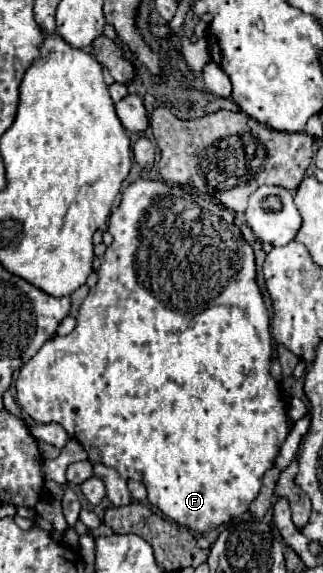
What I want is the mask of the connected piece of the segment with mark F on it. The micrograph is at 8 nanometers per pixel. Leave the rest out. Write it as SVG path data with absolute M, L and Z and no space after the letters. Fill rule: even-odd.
M138 178L134 180L122 194L122 200L120 200L120 206L118 210L110 216L108 220L108 232L112 234L112 244L106 248L106 254L102 256L102 266L98 270L98 284L88 292L86 300L82 302L80 306L80 312L76 316L76 328L68 334L68 336L56 336L52 340L48 340L38 352L36 356L22 366L20 374L18 374L18 380L16 380L16 400L20 404L20 408L36 422L40 424L48 424L48 422L56 422L60 426L64 426L64 430L70 434L70 438L74 438L78 444L82 444L82 448L88 452L88 460L90 462L102 462L110 468L114 468L124 480L132 478L132 480L140 480L146 490L148 490L148 502L156 508L162 510L162 514L166 514L170 520L178 522L180 526L186 526L190 530L196 530L200 534L228 522L230 518L234 516L240 516L242 512L248 510L248 506L252 504L252 500L258 496L258 490L262 486L262 476L264 472L274 464L274 458L278 456L278 450L280 450L280 444L286 440L290 428L292 428L292 422L288 420L286 416L286 404L284 400L280 398L280 390L278 390L278 382L270 376L270 356L272 356L272 336L270 336L270 318L268 318L268 310L266 310L266 304L264 304L264 296L260 292L260 286L256 282L256 260L254 260L254 252L252 252L252 246L242 238L242 232L240 228L234 224L234 212L212 202L212 200L206 200L202 196L196 196L196 194L190 194L186 192L182 186L172 186L170 182L160 182L160 180L144 180L144 178Z

